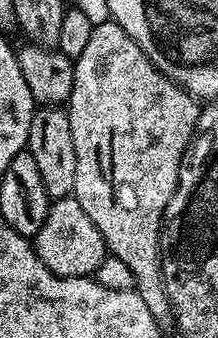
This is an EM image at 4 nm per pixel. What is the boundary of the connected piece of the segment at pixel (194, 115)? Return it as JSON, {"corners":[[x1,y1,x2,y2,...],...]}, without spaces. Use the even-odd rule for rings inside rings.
{"corners":[[109,18,106,22,93,27,89,44,82,49,82,54,74,57,74,86,70,98,66,101,66,111,70,118,70,134,74,134,74,158,76,159,74,195,78,206,82,206,82,210,86,210,90,222,94,222,94,226,98,226,98,234,102,234,105,249,111,255,122,258,122,262,126,262,126,266,134,273,134,282,136,283,134,291,140,295,142,302,146,302,146,310,150,310,150,314,154,314,154,318,158,322,171,321,172,307,168,301,160,269,160,226,164,223,166,202,170,202,170,198,178,186,178,170,184,152,188,149,188,143,192,141,192,136,196,132,196,123,202,111,201,105,196,97,190,95,185,88,177,86,170,77,163,76,148,61,144,51,134,42,134,38,130,38,130,34,126,34,126,30,122,30,122,26,118,26,115,20]]}

